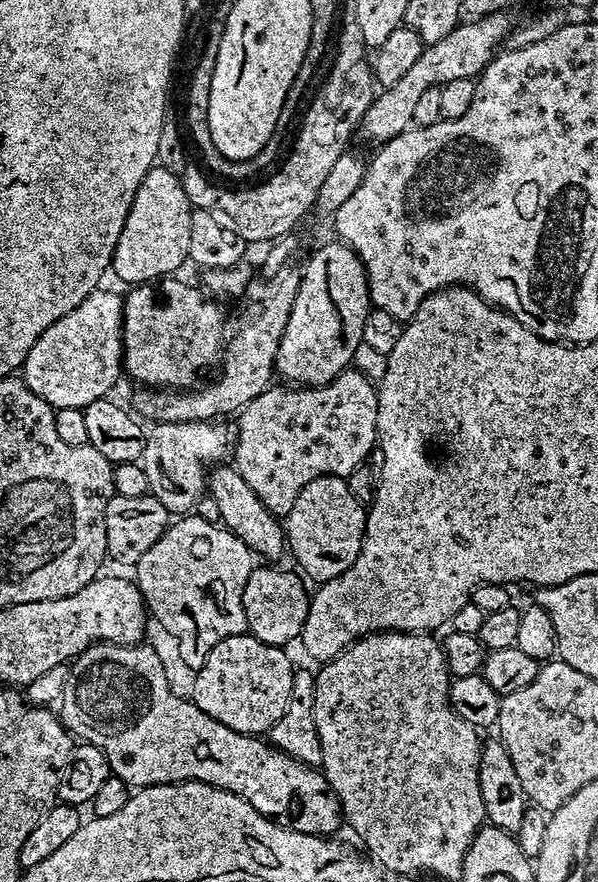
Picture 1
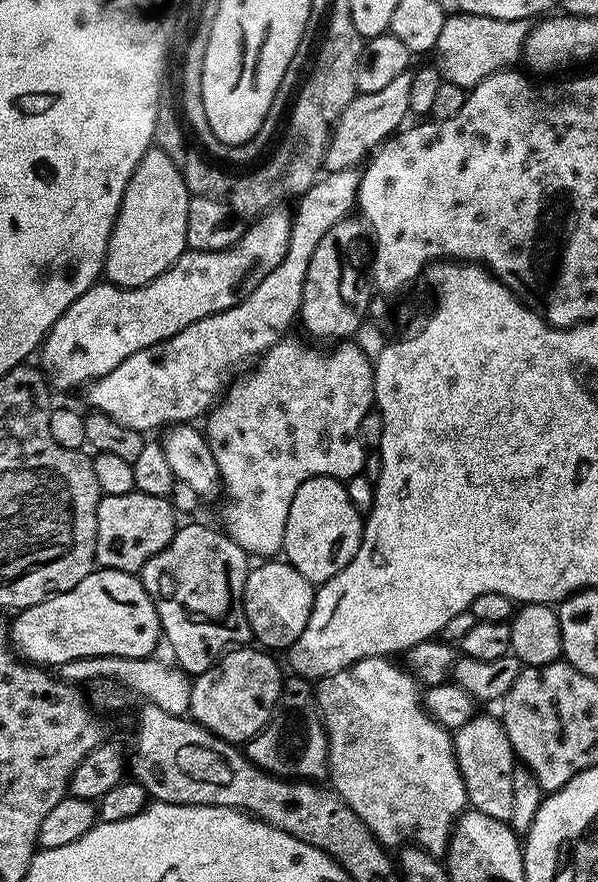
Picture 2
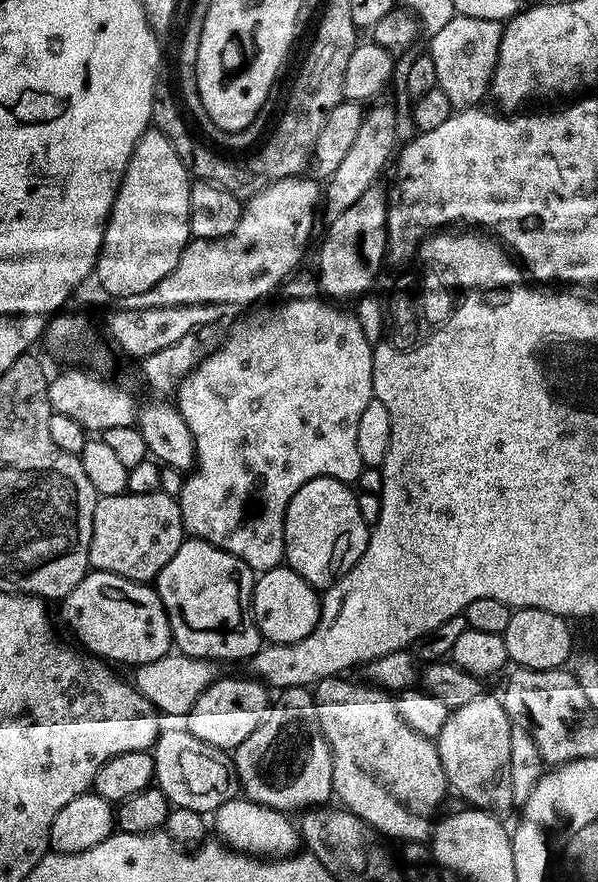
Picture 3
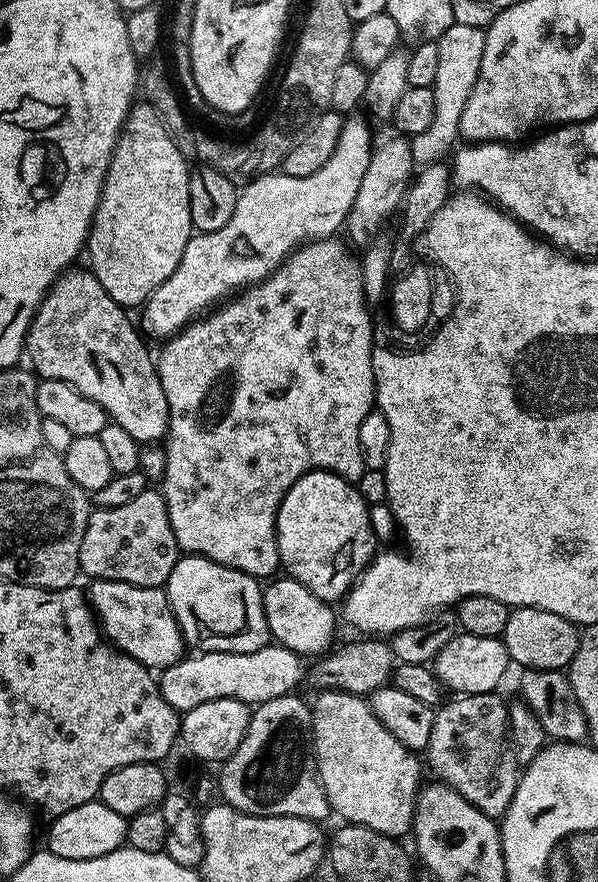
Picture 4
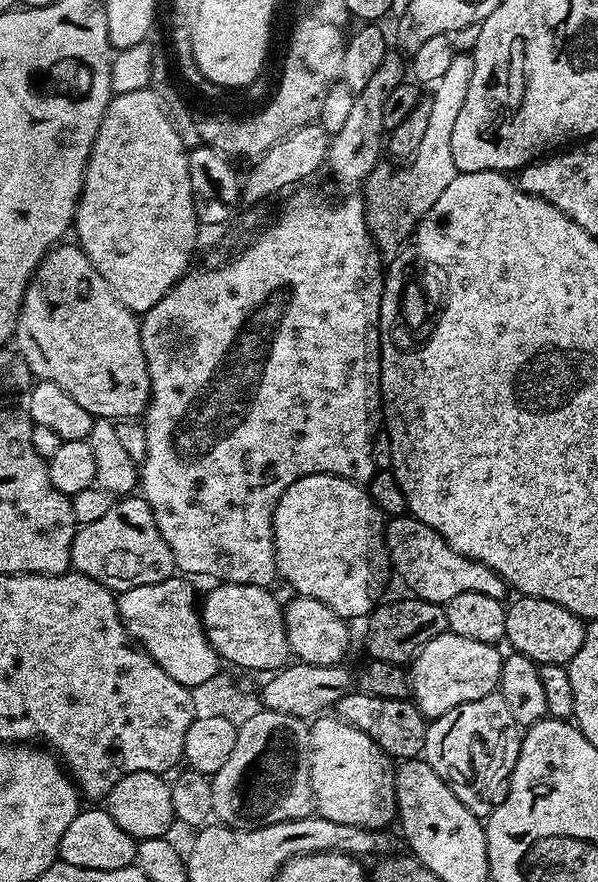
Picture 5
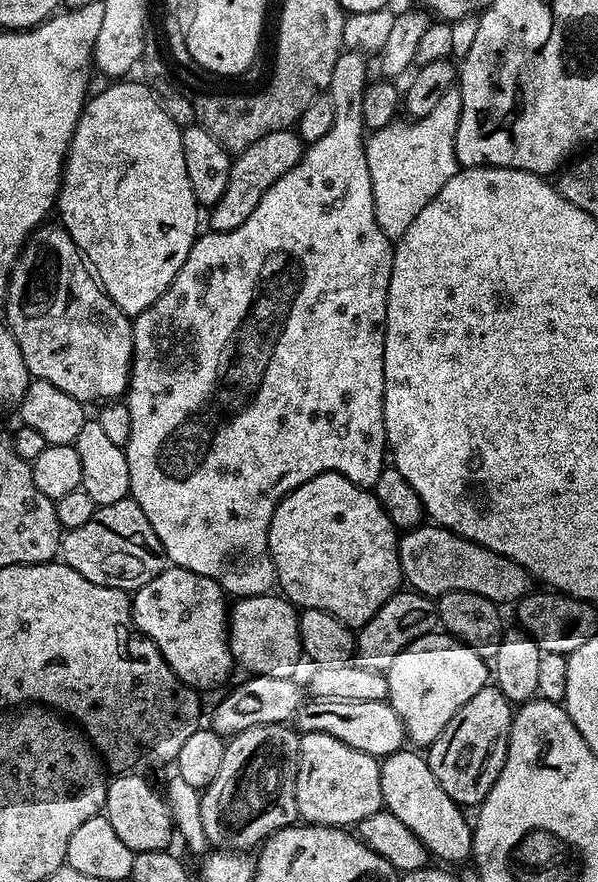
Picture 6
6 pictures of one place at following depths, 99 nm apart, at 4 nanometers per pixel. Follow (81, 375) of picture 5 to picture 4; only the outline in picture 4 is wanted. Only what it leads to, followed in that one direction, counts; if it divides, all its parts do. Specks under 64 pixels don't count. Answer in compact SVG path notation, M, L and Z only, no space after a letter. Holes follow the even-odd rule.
M69 270L61 274L52 284L52 289L44 295L44 301L40 303L40 309L36 311L36 317L28 328L26 356L32 359L31 367L37 377L61 380L74 386L74 390L98 402L98 406L102 406L102 410L107 413L109 421L122 426L122 430L126 430L126 434L130 434L130 438L134 438L137 444L155 445L168 434L168 403L166 390L162 390L157 361L153 353L152 356L148 353L144 345L145 337L137 325L136 328L132 325L128 317L131 315L106 294L102 282L98 282L91 271L76 271Z

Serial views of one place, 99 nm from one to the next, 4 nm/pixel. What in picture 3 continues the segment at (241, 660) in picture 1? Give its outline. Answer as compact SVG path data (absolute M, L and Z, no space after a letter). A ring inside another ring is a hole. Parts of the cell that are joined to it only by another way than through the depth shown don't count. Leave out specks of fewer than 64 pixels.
M217 678L213 680L210 687L196 699L194 706L188 711L187 732L194 734L194 738L210 746L225 750L234 750L242 742L246 742L246 738L250 738L250 734L258 730L258 726L264 721L264 716L270 707L269 689L259 679L251 679L223 680L223 678Z

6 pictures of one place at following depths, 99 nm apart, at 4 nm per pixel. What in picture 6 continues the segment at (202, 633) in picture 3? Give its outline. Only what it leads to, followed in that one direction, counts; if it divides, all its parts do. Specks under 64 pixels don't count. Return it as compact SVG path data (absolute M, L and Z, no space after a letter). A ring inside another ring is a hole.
M283 595L242 596L231 605L228 648L237 665L253 676L293 679L302 661L300 617L296 605Z

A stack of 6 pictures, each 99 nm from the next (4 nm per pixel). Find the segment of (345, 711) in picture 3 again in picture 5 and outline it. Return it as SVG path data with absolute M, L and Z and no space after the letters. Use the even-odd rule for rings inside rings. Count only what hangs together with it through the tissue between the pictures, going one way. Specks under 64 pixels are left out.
M320 714L311 721L308 729L308 757L310 758L310 786L312 787L312 802L315 811L322 818L330 822L342 822L346 826L362 826L363 828L378 828L381 830L389 827L388 823L397 819L396 814L396 768L394 767L393 757L387 756L386 753L362 730L350 726L345 720L341 720L335 714Z

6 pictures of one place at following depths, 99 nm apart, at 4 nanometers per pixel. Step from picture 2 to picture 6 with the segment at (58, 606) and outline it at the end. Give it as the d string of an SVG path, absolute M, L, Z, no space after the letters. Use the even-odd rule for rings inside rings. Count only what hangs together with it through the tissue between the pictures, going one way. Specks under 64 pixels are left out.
M169 566L158 578L135 589L131 601L136 629L155 642L181 684L197 690L216 688L231 674L234 661L228 648L230 604L218 582L185 568Z

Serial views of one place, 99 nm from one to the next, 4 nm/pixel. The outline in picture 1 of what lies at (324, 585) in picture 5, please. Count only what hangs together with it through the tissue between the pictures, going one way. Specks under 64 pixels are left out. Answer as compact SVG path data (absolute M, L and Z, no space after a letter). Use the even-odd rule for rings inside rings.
M345 477L314 478L314 482L310 482L298 498L294 498L294 506L286 517L286 548L296 559L295 567L309 581L315 582L333 580L338 578L338 574L350 570L350 566L354 566L354 558L358 558L362 550L365 515L365 505L354 498Z

